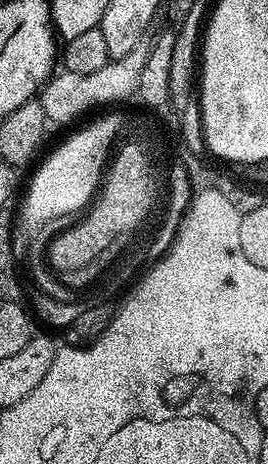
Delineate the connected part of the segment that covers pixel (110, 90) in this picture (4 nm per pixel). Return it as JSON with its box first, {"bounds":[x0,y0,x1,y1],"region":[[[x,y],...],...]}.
{"bounds":[38,37,153,126],"region":[[[143,37],[125,56],[116,58],[107,63],[93,74],[72,74],[71,71],[62,70],[55,73],[43,85],[38,99],[44,107],[44,114],[49,125],[66,126],[76,118],[86,113],[94,106],[104,106],[122,102],[138,92],[141,71],[152,52],[153,41]]]}

